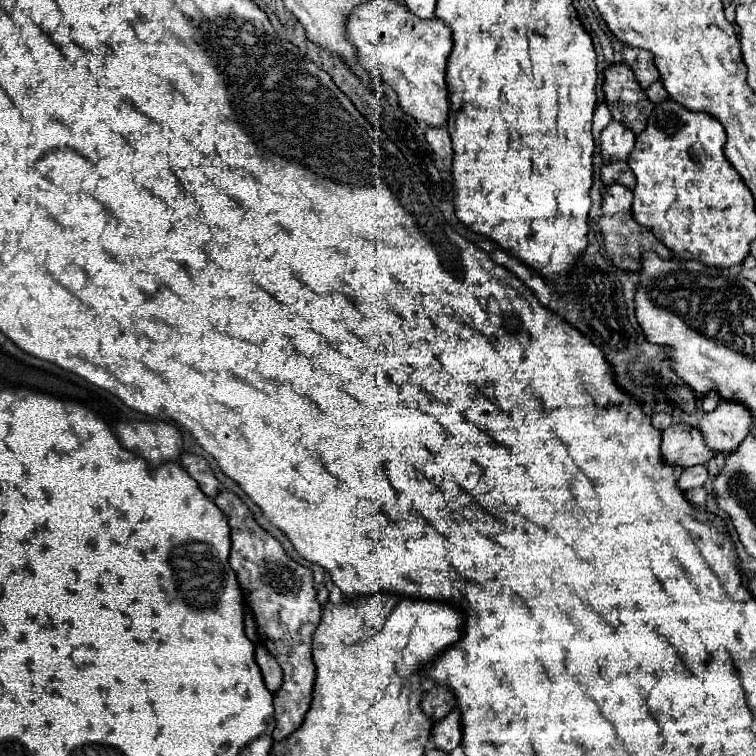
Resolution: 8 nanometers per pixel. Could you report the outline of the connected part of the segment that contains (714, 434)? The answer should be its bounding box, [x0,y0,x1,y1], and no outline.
[695,401,751,453]

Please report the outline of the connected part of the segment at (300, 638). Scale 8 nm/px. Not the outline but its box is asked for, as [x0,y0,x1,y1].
[215,489,321,741]

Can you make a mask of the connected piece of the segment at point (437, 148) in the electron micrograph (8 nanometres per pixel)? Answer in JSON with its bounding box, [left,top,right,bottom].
[427,127,453,159]

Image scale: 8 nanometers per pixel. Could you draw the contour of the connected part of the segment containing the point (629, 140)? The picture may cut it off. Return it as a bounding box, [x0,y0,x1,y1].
[601,121,635,163]

